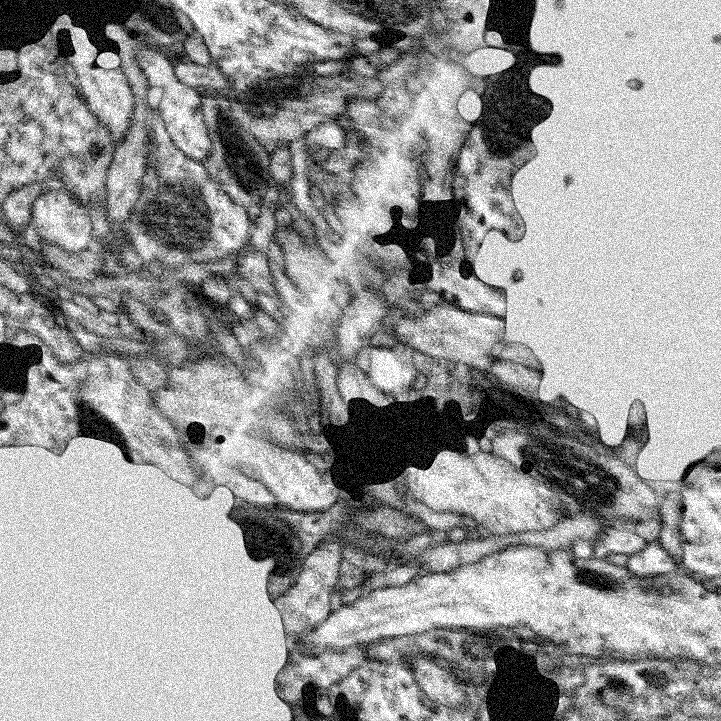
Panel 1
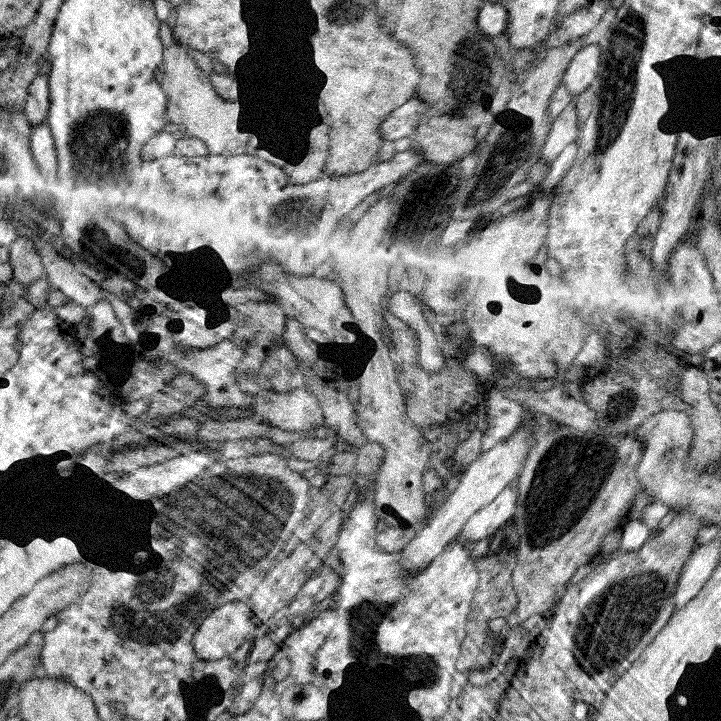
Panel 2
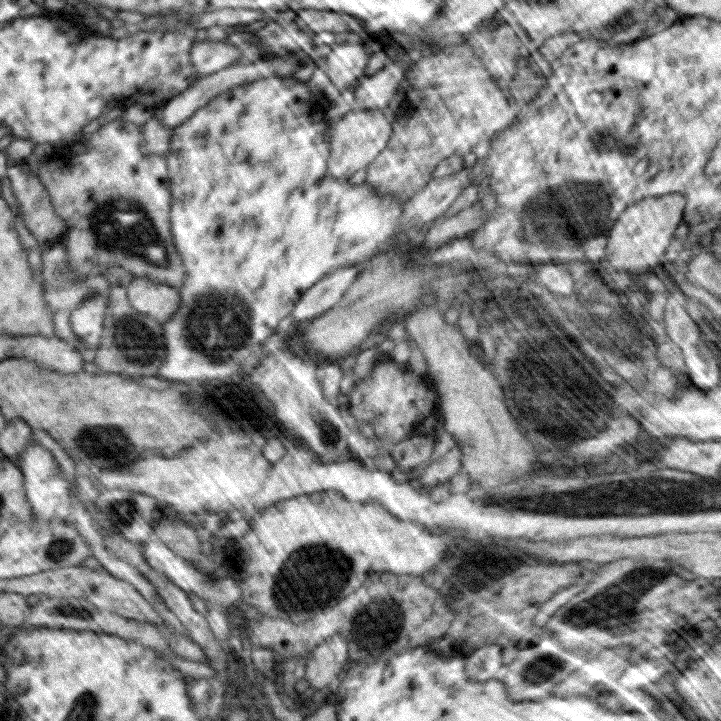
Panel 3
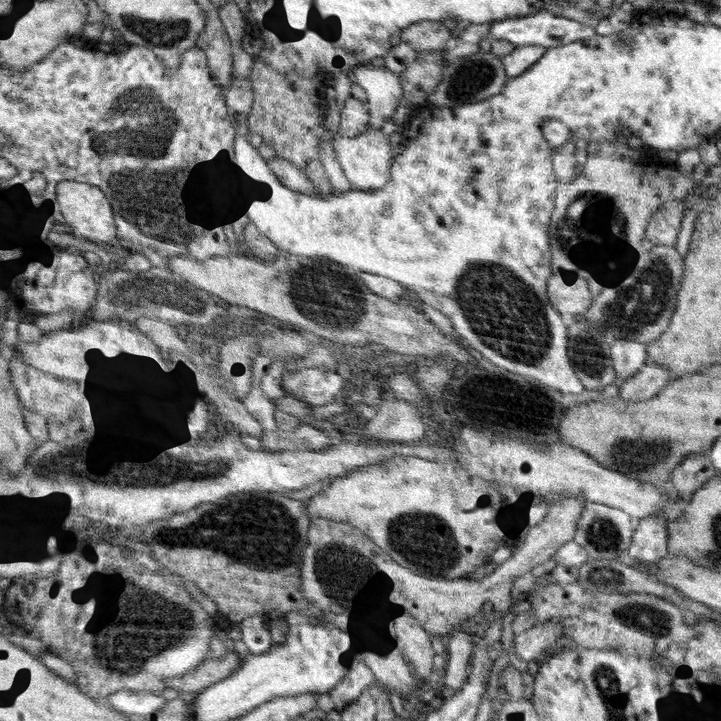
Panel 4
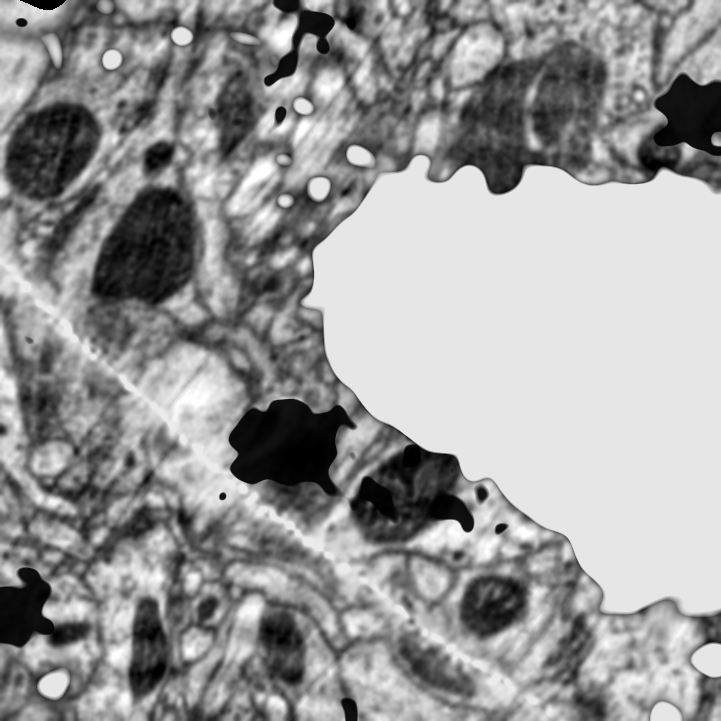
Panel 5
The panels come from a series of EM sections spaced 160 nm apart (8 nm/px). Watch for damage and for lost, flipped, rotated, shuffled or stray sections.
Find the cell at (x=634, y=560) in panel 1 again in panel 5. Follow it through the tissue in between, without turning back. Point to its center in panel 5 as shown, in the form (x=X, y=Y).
(x=196, y=642)

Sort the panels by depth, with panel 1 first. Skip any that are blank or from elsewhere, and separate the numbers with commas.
1, 2, 5, 4, 3

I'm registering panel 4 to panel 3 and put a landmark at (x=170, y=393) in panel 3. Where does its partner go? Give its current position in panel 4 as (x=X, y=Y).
(x=558, y=391)

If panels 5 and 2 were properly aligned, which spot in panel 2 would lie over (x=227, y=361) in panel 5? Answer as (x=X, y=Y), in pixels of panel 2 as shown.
(x=498, y=370)

